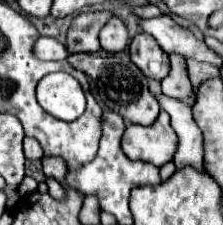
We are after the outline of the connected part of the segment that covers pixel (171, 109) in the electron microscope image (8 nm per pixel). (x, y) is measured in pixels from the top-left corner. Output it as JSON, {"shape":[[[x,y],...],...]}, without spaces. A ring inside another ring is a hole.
{"shape":[[[156,93],[156,99],[160,107],[170,115],[172,127],[180,139],[178,151],[174,155],[176,169],[194,167],[198,171],[204,171],[204,145],[202,145],[204,139],[202,139],[200,127],[192,117],[192,107],[164,93]]]}

